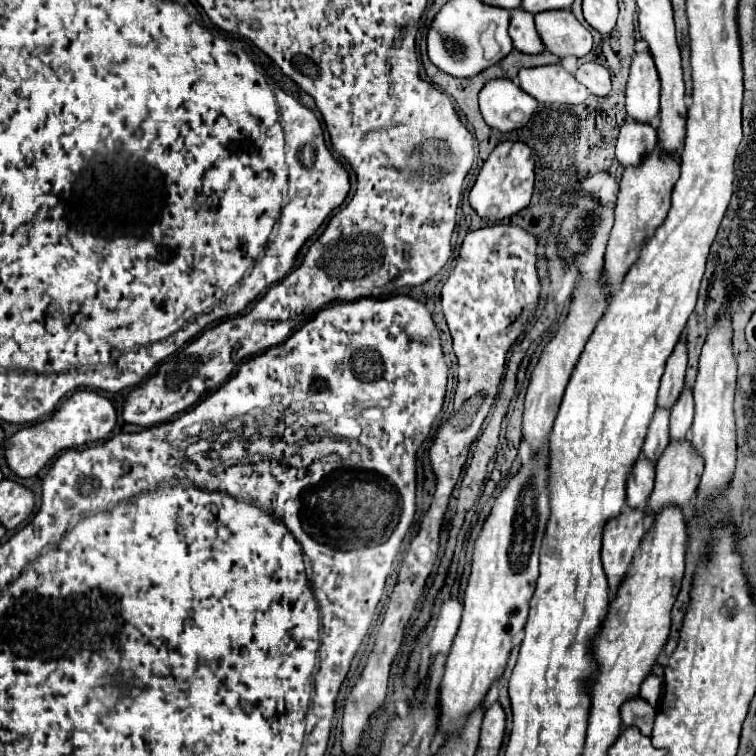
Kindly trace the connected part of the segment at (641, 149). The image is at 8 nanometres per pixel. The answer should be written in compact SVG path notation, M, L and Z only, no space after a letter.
M627 120L617 136L615 156L623 166L637 166L657 144L657 132L651 124Z

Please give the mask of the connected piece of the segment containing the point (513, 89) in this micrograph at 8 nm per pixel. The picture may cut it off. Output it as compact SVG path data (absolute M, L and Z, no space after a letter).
M499 78L491 80L479 92L479 108L489 128L511 132L529 122L537 110L537 100L523 92L513 80Z

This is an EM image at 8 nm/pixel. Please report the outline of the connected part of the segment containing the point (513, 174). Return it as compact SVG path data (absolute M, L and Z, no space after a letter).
M501 142L485 160L475 180L475 186L469 192L469 204L483 220L499 222L529 206L533 194L533 180L535 172L533 172L531 148L523 142Z

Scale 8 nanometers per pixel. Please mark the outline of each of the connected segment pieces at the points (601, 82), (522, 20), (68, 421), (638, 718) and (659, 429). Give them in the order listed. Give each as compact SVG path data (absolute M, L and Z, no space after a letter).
M587 62L577 68L575 78L595 96L607 96L611 92L609 70L597 62Z
M521 8L511 12L509 36L513 40L513 46L523 54L539 54L545 50L543 42L539 40L539 34L535 32L533 16Z
M77 390L59 406L59 410L53 416L15 432L3 444L7 466L11 468L11 472L15 476L31 478L49 460L53 460L61 450L79 448L79 446L85 446L91 442L105 440L109 436L109 432L115 428L115 424L117 424L117 412L107 398L103 398L101 394L91 392L91 390Z
M635 698L629 700L621 706L621 720L623 726L635 726L641 732L645 732L645 736L651 736L653 732L653 720L655 720L657 710L653 706L649 706L645 700Z
M657 408L645 436L643 454L651 460L659 460L665 446L669 444L669 408Z

